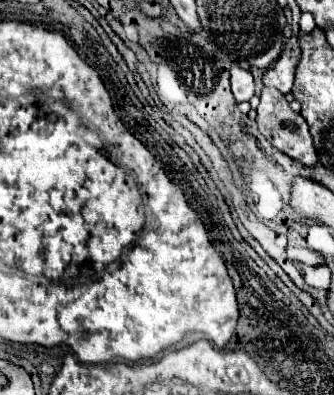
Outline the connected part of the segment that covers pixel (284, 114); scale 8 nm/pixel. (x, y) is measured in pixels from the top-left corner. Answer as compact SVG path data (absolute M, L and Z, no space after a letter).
M262 88L256 124L258 124L258 130L262 132L262 136L272 146L276 146L280 152L284 152L286 156L290 156L292 160L298 160L302 164L308 164L308 166L316 164L318 158L316 158L316 150L314 150L314 144L312 144L312 136L308 132L306 120L288 106L284 94L280 94L276 88Z

